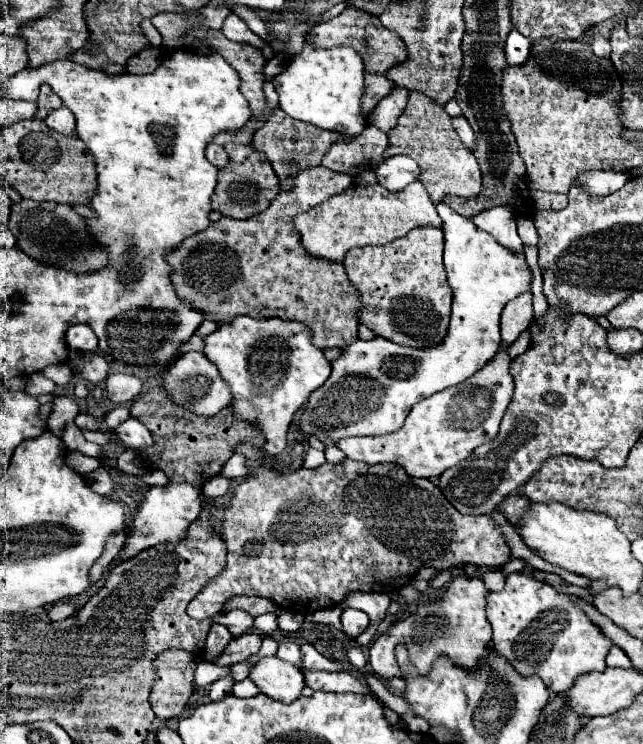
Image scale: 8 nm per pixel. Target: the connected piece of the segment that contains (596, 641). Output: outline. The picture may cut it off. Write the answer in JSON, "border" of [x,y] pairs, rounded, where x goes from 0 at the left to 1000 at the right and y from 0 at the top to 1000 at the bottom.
{"border":[[[792,772],[779,796],[757,798],[754,825],[767,844],[767,866],[804,903],[835,906],[857,930],[879,930],[897,909],[941,903],[944,876],[953,868],[935,847],[916,836],[910,823],[888,804],[860,796],[863,790],[813,772]]]}

